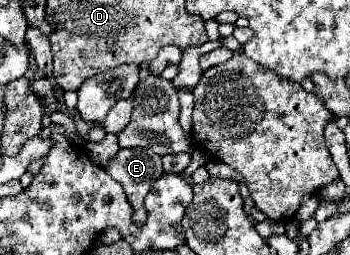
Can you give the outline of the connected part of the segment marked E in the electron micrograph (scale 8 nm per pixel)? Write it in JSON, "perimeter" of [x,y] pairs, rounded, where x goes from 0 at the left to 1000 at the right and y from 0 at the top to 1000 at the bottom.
{"perimeter":[[[346,580],[340,604],[306,635],[300,667],[357,737],[386,831],[409,824],[426,737],[466,682],[460,612],[431,580]]]}

